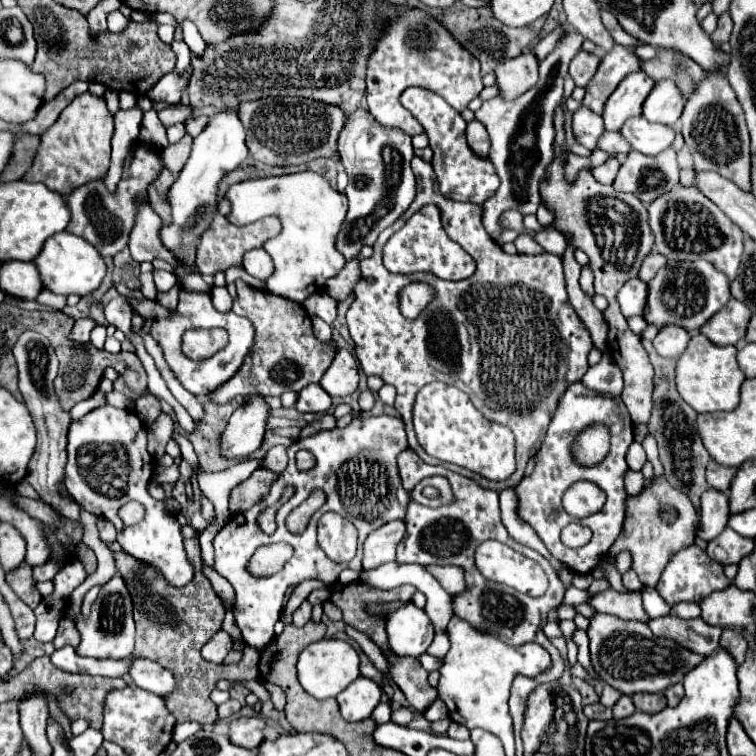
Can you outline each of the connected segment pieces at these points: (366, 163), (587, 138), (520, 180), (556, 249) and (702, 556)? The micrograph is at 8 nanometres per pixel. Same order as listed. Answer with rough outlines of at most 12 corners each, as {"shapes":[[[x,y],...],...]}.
{"shapes":[[[355,109],[337,251],[351,261],[415,199],[411,137]],[[587,107],[573,115],[577,141],[593,151],[603,135],[603,119]],[[567,27],[539,81],[475,113],[501,179],[483,203],[493,239],[503,211],[535,213],[553,161],[563,77],[585,37]],[[555,229],[549,235],[531,237],[549,253],[563,253],[563,235]],[[697,545],[669,559],[655,589],[669,607],[731,581]]]}

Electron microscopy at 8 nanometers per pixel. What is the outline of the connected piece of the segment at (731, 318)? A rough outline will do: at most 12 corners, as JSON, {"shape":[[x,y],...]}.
{"shape":[[731,297],[699,331],[717,345],[745,337],[749,307]]}

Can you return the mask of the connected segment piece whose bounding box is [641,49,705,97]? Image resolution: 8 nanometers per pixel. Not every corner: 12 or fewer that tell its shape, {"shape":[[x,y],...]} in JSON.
{"shape":[[681,51],[641,61],[651,79],[673,79],[689,97],[705,73]]}

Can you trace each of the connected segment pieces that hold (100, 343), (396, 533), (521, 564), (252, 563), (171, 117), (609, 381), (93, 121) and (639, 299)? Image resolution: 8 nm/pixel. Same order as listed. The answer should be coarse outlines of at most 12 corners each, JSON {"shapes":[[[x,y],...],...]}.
{"shapes":[[[97,325],[90,333],[90,342],[103,349],[106,327]],[[401,519],[385,523],[363,543],[363,569],[395,561],[405,535]],[[499,541],[475,553],[491,581],[527,595],[547,591],[545,571]],[[287,543],[259,547],[247,563],[255,577],[277,573],[293,555]],[[175,103],[159,111],[165,127],[193,115],[191,105]],[[605,351],[583,377],[597,393],[619,395],[623,375]],[[77,95],[25,181],[69,195],[109,169],[113,115]],[[629,279],[617,297],[625,317],[645,313],[647,285]]]}

